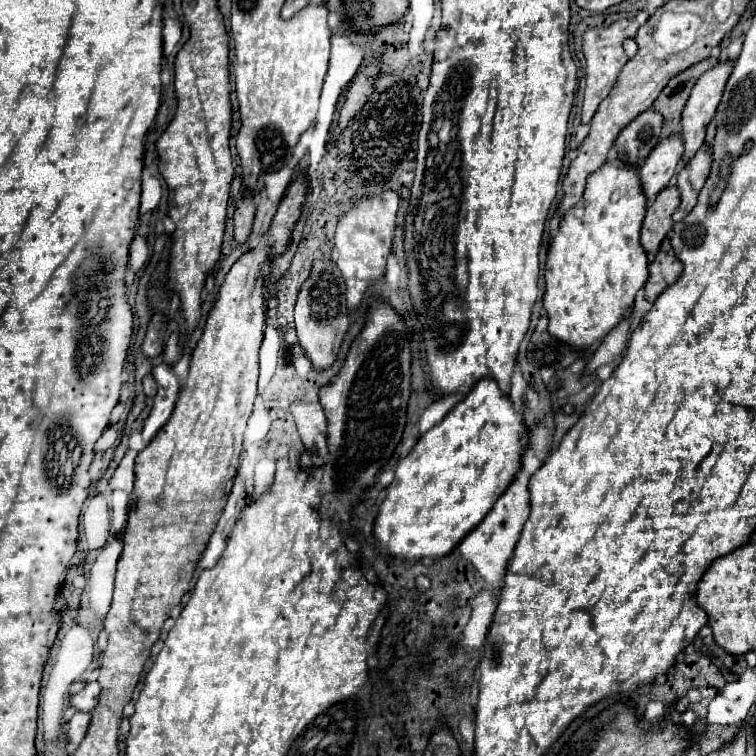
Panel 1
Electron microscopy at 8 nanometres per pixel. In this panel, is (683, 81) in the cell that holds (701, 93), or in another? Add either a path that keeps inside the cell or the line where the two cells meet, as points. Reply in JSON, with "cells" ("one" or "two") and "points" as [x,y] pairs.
{"cells":"two","points":[[679,135],[679,131],[681,131],[681,115],[694,84],[696,84],[702,74],[716,67],[719,62]]}

